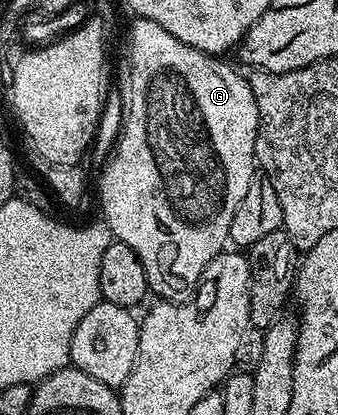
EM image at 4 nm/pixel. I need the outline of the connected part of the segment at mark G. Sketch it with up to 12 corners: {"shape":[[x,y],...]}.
{"shape":[[151,19],[98,179],[162,301],[256,177],[247,76]]}

